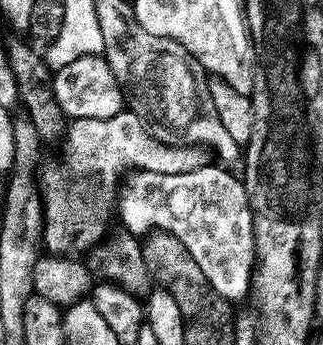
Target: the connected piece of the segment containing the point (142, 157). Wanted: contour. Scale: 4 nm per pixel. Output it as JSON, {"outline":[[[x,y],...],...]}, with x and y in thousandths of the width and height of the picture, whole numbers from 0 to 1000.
{"outline":[[[396,319],[359,322],[337,339],[229,342],[204,374],[195,409],[217,452],[217,467],[263,487],[291,487],[297,501],[362,504],[406,487],[443,493],[467,510],[554,504],[607,490],[622,475],[622,458],[594,426],[548,429],[505,417],[458,394],[458,374],[443,348]]]}

